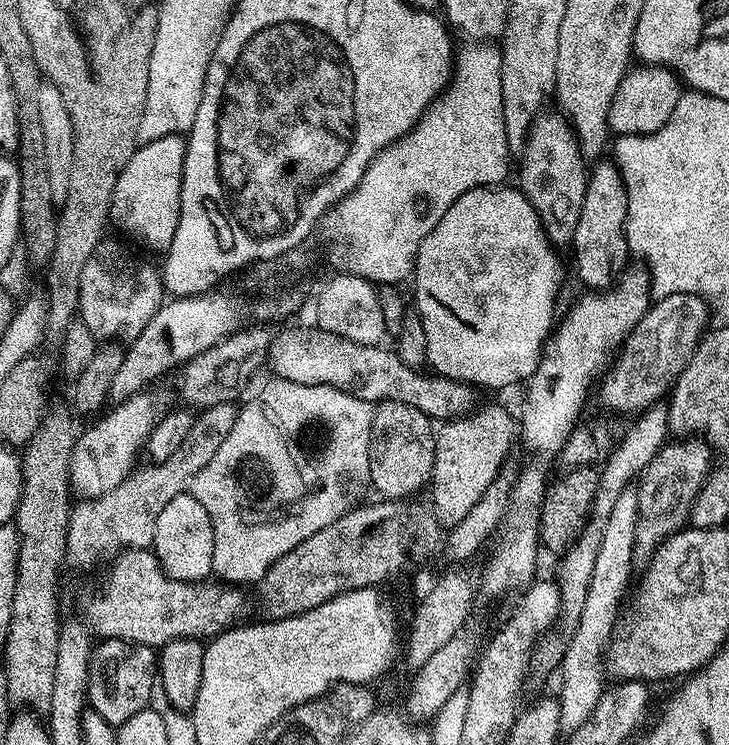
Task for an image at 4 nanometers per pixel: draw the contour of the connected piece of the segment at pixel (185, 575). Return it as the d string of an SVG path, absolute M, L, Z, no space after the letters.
M190 494L174 498L158 514L158 522L154 526L152 548L165 574L170 578L179 580L194 580L204 582L213 575L212 563L214 562L214 526L210 522L210 514L202 507L202 502Z

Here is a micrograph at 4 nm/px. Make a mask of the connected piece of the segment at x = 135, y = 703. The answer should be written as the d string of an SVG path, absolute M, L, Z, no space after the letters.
M115 638L105 639L103 642L97 643L92 650L92 657L88 659L88 698L87 703L90 705L91 711L97 712L102 718L106 718L106 722L113 726L125 724L130 718L134 718L134 714L138 714L144 708L149 707L153 702L152 691L155 693L158 688L158 656L153 649L146 647L144 644L132 644L129 640L117 640Z

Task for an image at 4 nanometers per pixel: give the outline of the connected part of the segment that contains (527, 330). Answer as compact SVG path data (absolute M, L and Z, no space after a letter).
M485 186L482 188L471 188L462 194L442 214L442 222L426 234L422 246L416 255L416 266L414 269L414 281L416 280L416 307L414 312L420 317L422 329L426 336L426 350L428 351L427 363L433 368L435 375L445 376L451 380L457 380L463 384L470 384L477 389L483 388L508 388L511 384L523 385L534 374L534 370L540 364L541 355L546 347L546 341L553 331L552 315L556 312L556 299L560 296L560 283L564 280L564 268L556 257L557 249L548 240L544 233L542 222L534 210L534 206L525 198L519 187L504 188L505 186Z

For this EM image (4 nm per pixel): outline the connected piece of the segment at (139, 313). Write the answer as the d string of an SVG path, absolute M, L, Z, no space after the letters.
M108 243L98 245L86 266L82 266L78 316L96 337L130 342L146 330L146 322L150 322L160 305L165 303L166 289L157 265L155 268L150 261L127 252L120 244Z

